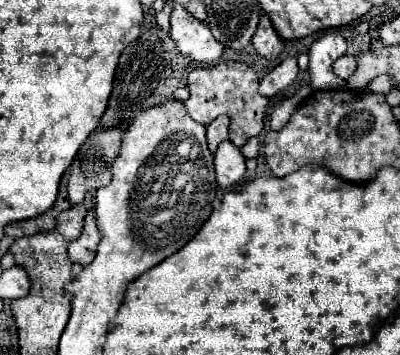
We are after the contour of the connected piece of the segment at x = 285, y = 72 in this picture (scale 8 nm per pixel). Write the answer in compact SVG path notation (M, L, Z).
M295 57L283 59L271 73L267 73L261 79L259 93L263 93L265 97L275 97L277 93L281 93L283 89L287 89L297 79L297 73L299 73L297 59Z

